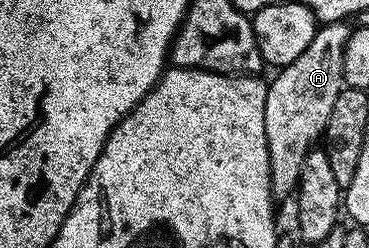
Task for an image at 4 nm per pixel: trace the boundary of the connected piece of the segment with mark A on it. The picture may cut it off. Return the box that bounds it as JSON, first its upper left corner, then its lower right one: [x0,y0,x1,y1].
[265,23,348,198]

